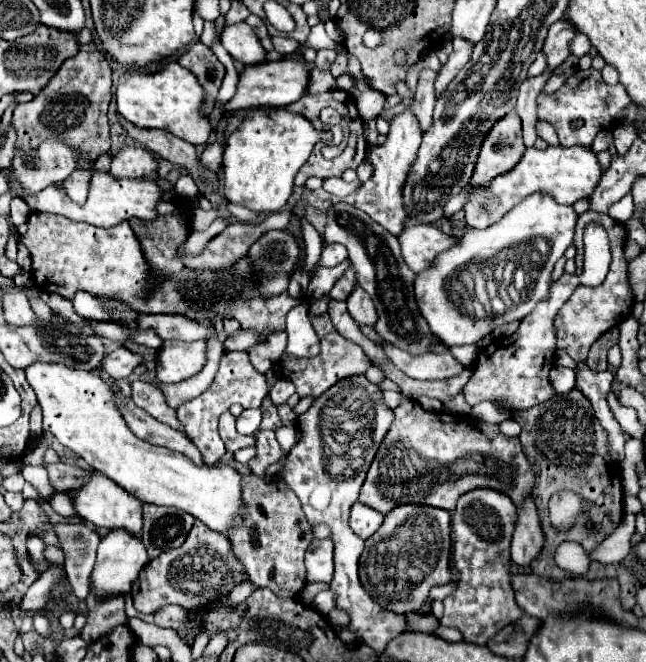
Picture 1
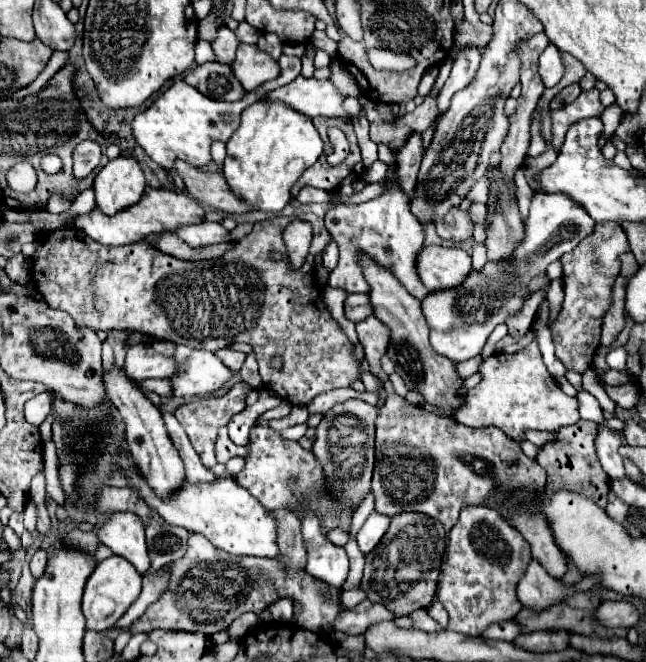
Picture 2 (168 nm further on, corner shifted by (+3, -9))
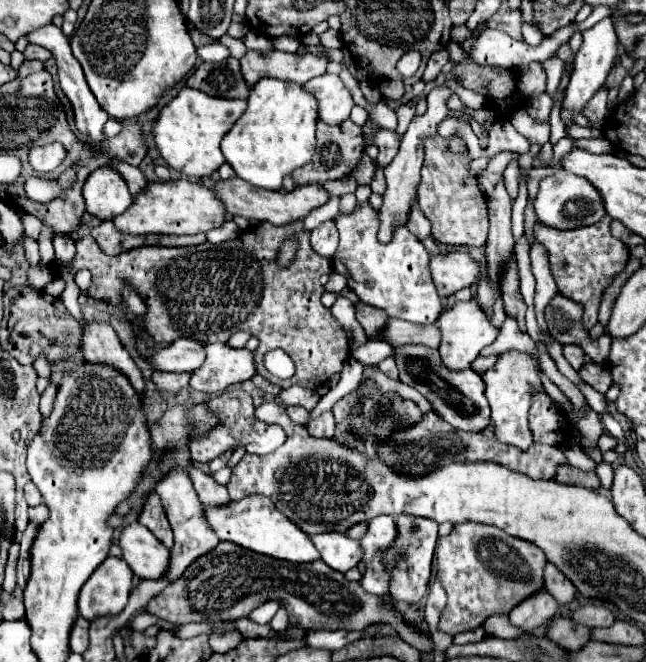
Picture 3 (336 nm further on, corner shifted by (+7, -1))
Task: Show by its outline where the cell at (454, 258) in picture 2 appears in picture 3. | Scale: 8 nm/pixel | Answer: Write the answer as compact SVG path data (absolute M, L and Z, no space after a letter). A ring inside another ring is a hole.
M462 250L430 256L430 272L434 286L442 298L458 292L464 286L476 284L480 266Z

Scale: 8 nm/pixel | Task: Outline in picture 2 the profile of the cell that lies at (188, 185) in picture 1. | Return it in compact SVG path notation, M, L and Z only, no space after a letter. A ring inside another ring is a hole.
M280 56L278 62L280 62L280 68L282 68L282 74L276 80L270 80L270 82L258 86L256 90L248 92L244 96L244 100L238 100L238 102L210 100L204 94L200 94L196 88L188 86L184 80L174 82L148 110L140 112L134 118L132 128L134 128L136 142L144 148L144 152L156 164L160 164L174 178L175 186L182 190L184 188L183 179L174 170L176 160L184 160L184 162L188 162L192 166L198 166L198 168L204 168L206 164L210 164L212 162L212 156L210 156L212 142L214 140L220 140L220 142L230 140L232 132L238 128L240 114L242 114L244 108L248 108L250 104L264 98L268 92L272 92L272 90L276 90L276 88L280 88L284 84L290 84L294 78L300 76L300 58L296 58L296 56Z

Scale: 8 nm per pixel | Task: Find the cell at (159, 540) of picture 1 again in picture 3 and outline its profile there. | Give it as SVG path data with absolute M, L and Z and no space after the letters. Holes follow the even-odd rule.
M150 492L144 500L142 512L138 514L138 522L144 524L166 548L172 548L172 528L166 520L164 508L160 504L160 498L156 492Z

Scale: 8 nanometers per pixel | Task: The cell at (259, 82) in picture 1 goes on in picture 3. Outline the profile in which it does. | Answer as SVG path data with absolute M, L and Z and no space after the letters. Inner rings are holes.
M322 74L312 78L304 84L304 88L316 96L318 102L318 116L330 126L344 122L350 116L354 106L350 92L344 88L340 76L336 74Z

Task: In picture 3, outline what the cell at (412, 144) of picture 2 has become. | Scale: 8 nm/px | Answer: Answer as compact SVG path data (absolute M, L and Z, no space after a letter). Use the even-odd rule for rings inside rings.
M418 198L412 200L412 208L410 208L410 216L406 226L412 230L412 234L416 234L416 238L424 240L426 236L430 236L430 220L424 216L424 212L418 206Z

